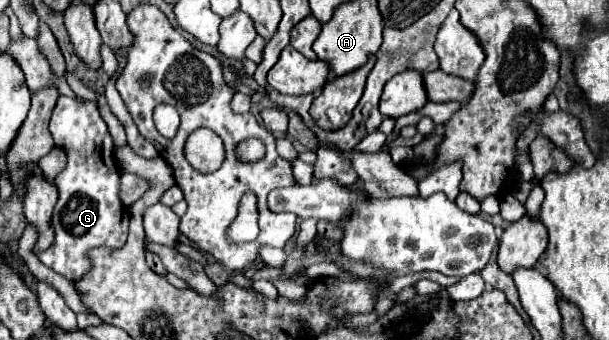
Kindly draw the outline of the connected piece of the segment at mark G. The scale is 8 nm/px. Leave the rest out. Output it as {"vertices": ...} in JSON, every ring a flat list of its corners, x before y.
{"vertices":[[60,95,52,111,50,133,56,147,66,153,68,165,56,177,58,201,52,213,54,245,38,253,38,257,46,267,64,275,68,281,78,281,78,277,92,269,90,249,120,249,126,245,130,215,118,197,120,171,114,161,114,143,106,123,98,113,96,103,82,97]]}

